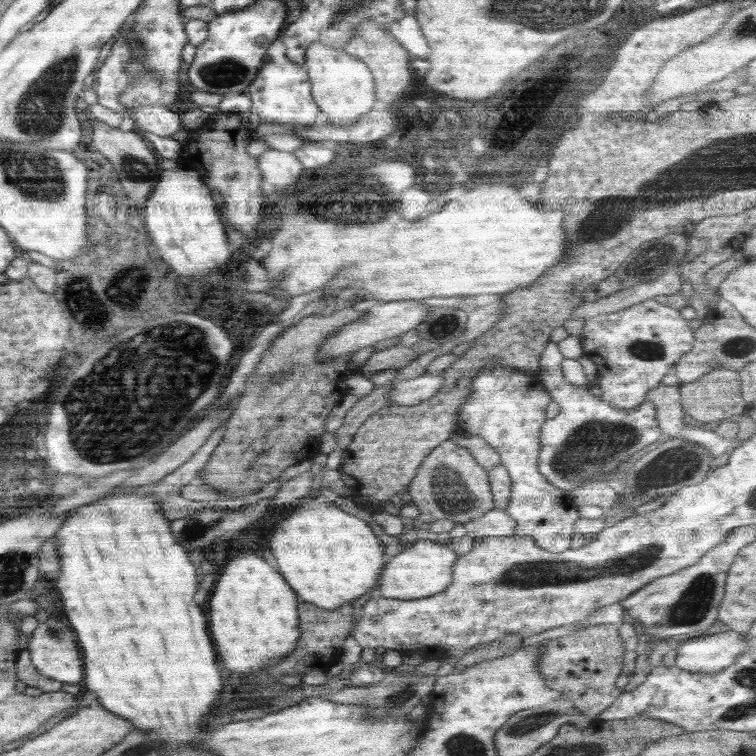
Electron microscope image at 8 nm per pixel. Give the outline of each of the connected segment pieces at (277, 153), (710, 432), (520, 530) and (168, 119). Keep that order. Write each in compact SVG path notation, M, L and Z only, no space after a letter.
M276 149L258 156L258 169L272 186L270 194L274 196L278 195L278 190L288 190L302 174L302 164L294 154Z
M663 384L656 386L656 388L653 388L646 393L644 402L651 402L655 406L658 428L660 428L660 432L662 432L663 437L670 437L670 439L680 437L684 440L696 443L698 446L704 447L709 452L709 455L713 458L713 460L718 463L718 460L724 460L730 457L730 452L732 452L735 448L738 448L740 444L743 444L743 442L738 442L738 440L748 440L748 438L752 436L748 435L742 439L740 435L732 438L722 438L721 436L716 435L714 426L699 425L695 423L692 416L685 414L679 396L679 387Z
M493 360L473 378L471 393L464 406L459 408L454 433L462 431L485 438L499 454L511 478L509 503L505 511L516 521L515 534L532 538L548 552L561 553L570 549L579 514L574 496L552 486L537 467L541 449L540 430L548 420L545 410L550 401L551 396L537 374L524 374Z
M144 105L127 109L131 109L131 120L136 126L159 137L174 136L176 131L182 129L179 112L162 105Z

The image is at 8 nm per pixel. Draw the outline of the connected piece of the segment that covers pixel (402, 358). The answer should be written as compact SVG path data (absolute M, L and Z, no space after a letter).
M397 344L391 348L374 352L364 364L361 374L369 378L370 374L377 370L396 369L398 371L408 366L417 356L414 347Z

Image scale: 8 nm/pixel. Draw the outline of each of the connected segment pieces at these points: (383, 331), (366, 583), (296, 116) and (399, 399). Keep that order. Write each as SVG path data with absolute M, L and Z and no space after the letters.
M408 299L394 300L373 306L365 311L367 313L363 317L343 324L337 331L328 335L317 350L317 362L325 362L327 358L351 354L351 352L362 350L366 346L373 346L376 342L382 342L386 338L399 337L401 334L408 332L408 330L415 328L416 325L419 325L431 308L422 305L420 300Z
M302 498L288 508L288 516L280 517L268 535L268 544L276 556L278 570L285 581L306 603L315 604L327 611L352 602L368 590L376 591L384 565L390 560L384 558L383 543L366 521L344 512L332 500L326 498Z
M268 58L256 73L252 84L246 88L251 100L250 112L257 114L264 122L313 125L316 116L320 114L320 107L311 95L311 84L307 69L292 61L287 61L278 66Z
M423 373L408 380L398 381L387 396L387 403L412 406L429 399L442 386L443 376Z

